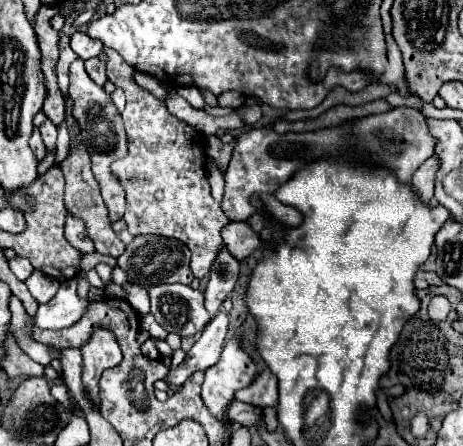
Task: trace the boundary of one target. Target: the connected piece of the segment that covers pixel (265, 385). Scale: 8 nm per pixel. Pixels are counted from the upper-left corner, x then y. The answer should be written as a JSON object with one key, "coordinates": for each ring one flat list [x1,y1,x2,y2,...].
{"coordinates":[[264,370,254,386,244,388,242,392,236,392,238,398,242,398,242,402,250,402,254,406,278,406,278,380,274,378,274,374,270,370]]}

